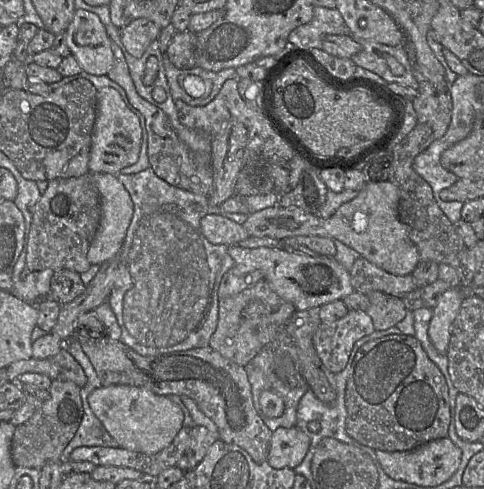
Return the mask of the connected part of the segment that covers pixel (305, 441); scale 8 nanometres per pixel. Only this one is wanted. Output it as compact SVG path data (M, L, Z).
M278 428L272 433L266 461L274 469L294 469L303 461L310 444L310 438L301 429Z

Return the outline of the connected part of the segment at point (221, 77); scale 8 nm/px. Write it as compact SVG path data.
M166 52L163 53L163 64L173 100L181 100L190 106L207 105L217 96L226 80L237 77L234 68L219 72L200 67L180 70L169 60Z

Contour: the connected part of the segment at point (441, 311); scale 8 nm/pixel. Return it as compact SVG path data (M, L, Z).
M449 288L432 309L433 315L428 327L428 336L433 346L446 354L450 342L451 326L459 313L465 295L459 288Z

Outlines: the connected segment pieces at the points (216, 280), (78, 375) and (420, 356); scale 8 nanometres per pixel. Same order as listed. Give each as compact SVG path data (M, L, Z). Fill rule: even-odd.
M150 167L136 174L119 173L117 174L117 177L119 181L124 185L126 190L129 192L134 205L133 217L128 227L124 244L121 248L120 253L118 254L119 266L115 282L106 301L113 310L117 318L118 324L122 329L120 341L142 356L153 356L158 354L173 353L191 350L195 348L208 347L210 344L210 339L214 334L218 324L218 289L220 286L220 282L222 277L234 266L234 260L228 253L229 245L214 245L206 239L206 237L201 232L200 221L205 215L214 213L227 217L228 219L236 222L237 224L243 225L248 219L249 215L242 213L224 212L220 207L212 208L208 204L207 196L195 194L193 192L177 188L168 184L163 179L159 178Z
M65 347L58 354L45 359L30 358L11 363L6 367L8 381L17 382L24 373L46 375L52 381L71 381L82 388L87 383L86 374L81 365L72 357Z
M391 334L364 344L353 360L345 390L346 432L359 444L387 452L409 451L448 436L451 422L449 387L414 335Z

